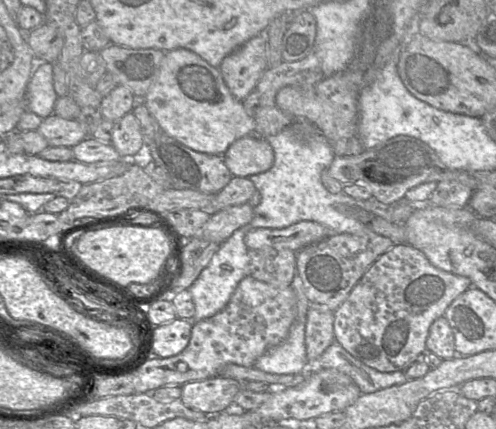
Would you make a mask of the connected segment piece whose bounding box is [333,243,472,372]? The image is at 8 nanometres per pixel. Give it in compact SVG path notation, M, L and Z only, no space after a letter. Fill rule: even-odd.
M401 243L395 244L392 248L382 254L364 273L362 278L350 291L348 297L341 303L341 305L334 311L333 332L334 339L342 345L353 357L360 360L365 365L374 368L380 372L393 372L403 368L411 359L421 353L425 353L426 340L428 337L431 324L444 315L446 309L451 302L464 293L472 286L469 278L465 276L456 275L450 272L443 271L431 264L427 257L418 249L409 244Z

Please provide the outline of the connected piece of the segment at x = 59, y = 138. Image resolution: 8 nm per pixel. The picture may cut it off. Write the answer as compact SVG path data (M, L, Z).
M54 113L43 119L37 131L49 146L72 148L88 137L86 129L77 119L64 119Z

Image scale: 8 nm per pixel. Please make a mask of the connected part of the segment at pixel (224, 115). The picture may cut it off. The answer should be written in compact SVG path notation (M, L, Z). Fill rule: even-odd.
M174 49L165 53L156 80L140 100L162 131L196 152L223 155L234 141L253 134L255 129L254 117L249 116L242 101L231 94L219 68L211 66L188 49Z

